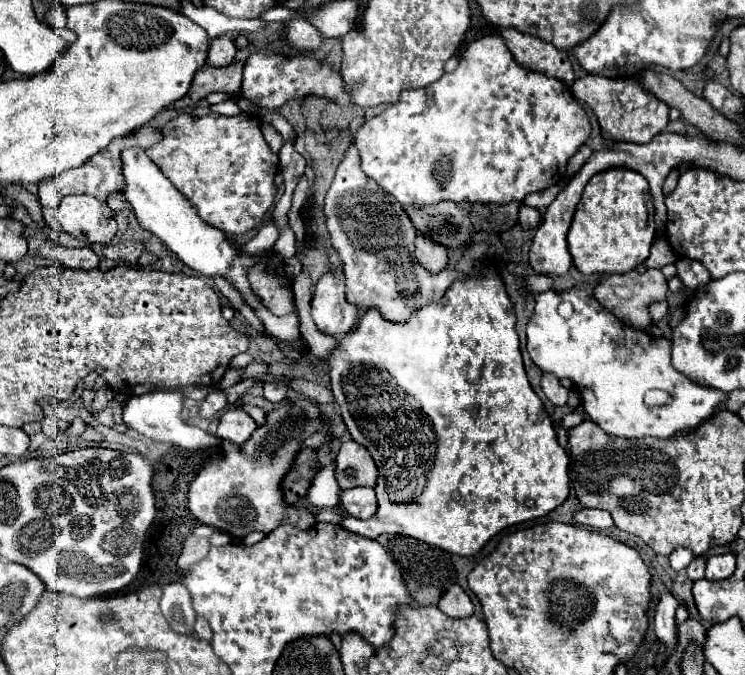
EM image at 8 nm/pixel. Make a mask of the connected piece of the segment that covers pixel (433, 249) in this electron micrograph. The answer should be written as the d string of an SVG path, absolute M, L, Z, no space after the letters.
M417 235L415 257L431 273L439 273L447 265L447 249L441 243L431 243L431 239L427 239L427 235Z

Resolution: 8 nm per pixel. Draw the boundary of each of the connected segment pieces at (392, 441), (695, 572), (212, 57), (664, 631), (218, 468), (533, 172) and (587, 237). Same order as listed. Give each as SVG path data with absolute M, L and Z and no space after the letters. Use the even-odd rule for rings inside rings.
M493 257L481 259L481 273L479 275L469 275L465 281L455 281L455 285L451 285L445 291L445 295L440 301L427 303L415 315L411 315L411 319L407 319L403 323L391 323L389 319L381 319L379 311L375 311L375 307L371 307L369 311L365 311L361 315L361 319L357 321L357 327L351 329L351 335L337 337L337 347L329 353L327 365L329 365L329 377L331 377L331 391L335 395L339 409L341 409L341 417L347 425L347 431L351 433L351 437L357 443L361 443L371 453L371 457L375 459L377 469L379 469L379 479L377 479L377 487L375 487L377 503L379 503L377 515L367 521L343 517L341 525L345 529L349 529L357 535L369 537L369 539L375 539L381 533L397 533L397 535L421 539L429 545L441 547L447 553L475 555L501 529L515 525L515 523L521 523L521 521L527 521L527 519L543 517L567 499L567 495L569 495L569 473L567 473L569 457L559 447L551 417L527 381L523 357L519 351L519 337L515 331L513 303L507 295L505 281L503 281L501 271L497 269L497 261ZM431 443L435 443L433 465L431 465Z
M705 557L695 559L695 561L687 567L687 575L689 575L689 579L691 579L691 581L703 579L703 577L705 577Z
M229 35L215 37L215 39L211 39L211 45L209 45L207 65L227 67L227 65L233 63L235 53L237 53L237 49L235 49L235 43L233 43L233 37L229 37Z
M669 591L659 593L653 625L655 625L655 635L667 647L673 647L675 637L677 637L677 627L675 627L675 609L677 607L679 607L679 601Z
M305 397L297 401L283 401L265 417L265 425L257 427L241 447L223 441L221 457L209 461L195 475L189 487L189 509L205 525L217 527L233 537L245 537L251 531L269 533L279 525L293 525L299 529L309 529L315 523L315 513L303 507L293 507L283 503L281 481L283 475L295 463L295 455L301 445L323 425L321 409L315 401Z
M487 35L483 39L473 41L465 49L465 53L463 53L463 57L459 61L459 67L453 73L443 75L439 81L431 83L429 87L413 89L413 91L403 91L401 93L401 99L397 103L389 105L383 113L379 113L377 117L373 117L365 125L361 125L359 131L357 131L357 135L355 135L355 145L361 151L361 167L363 167L363 173L367 177L375 179L403 207L423 209L423 207L435 205L439 201L457 201L457 203L461 203L461 201L469 201L469 203L509 203L509 201L523 201L529 193L549 189L551 185L557 185L559 181L563 181L569 159L587 141L589 133L591 133L589 117L583 111L583 107L577 103L577 99L573 99L573 95L567 89L567 85L563 85L557 79L545 77L541 73L533 73L529 69L523 69L521 65L515 63L515 59L511 57L509 49L505 47L505 43L503 43L503 39L499 35ZM445 167L449 169L449 177L445 181L439 181L437 179L437 173L441 169L445 169Z
M613 167L593 175L583 191L583 197L573 215L573 223L567 235L569 253L573 257L575 267L581 273L629 273L635 271L639 263L649 257L649 247L655 237L655 221L653 221L653 199L649 195L649 185L643 175L631 169Z

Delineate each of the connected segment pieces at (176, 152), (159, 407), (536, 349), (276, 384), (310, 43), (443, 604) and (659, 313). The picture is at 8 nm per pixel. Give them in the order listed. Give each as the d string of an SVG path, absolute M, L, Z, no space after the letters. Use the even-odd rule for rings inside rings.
M181 113L163 125L163 139L149 147L145 153L187 197L187 201L195 203L201 219L207 219L207 223L219 227L227 235L241 235L261 225L265 211L273 205L273 199L277 195L275 175L279 171L279 155L273 153L271 147L265 143L259 125L259 119L249 113L241 113L237 117L225 117L219 113L195 117L191 113Z
M151 391L139 397L127 397L121 417L127 427L135 429L137 433L153 441L165 441L165 443L179 445L183 449L193 449L193 451L219 445L219 437L213 437L203 429L185 425L181 419L181 407L183 407L183 395L179 391Z
M581 289L539 293L527 325L527 351L543 373L571 379L589 419L615 437L669 439L677 431L695 429L725 399L723 391L703 387L671 365L669 339L655 339L645 331L625 327L595 297ZM561 301L573 305L569 319L557 313Z
M267 381L265 389L263 389L263 397L269 401L281 401L283 397L287 397L289 385L285 381Z
M293 19L285 23L285 37L293 47L317 49L321 45L321 33L307 19Z
M453 585L437 603L437 607L449 615L449 617L469 617L473 615L473 603L469 599L469 595L459 587L459 585Z
M667 301L653 303L653 305L649 307L649 313L651 313L651 317L653 317L653 323L659 323L659 321L661 321L661 319L667 315L667 309L669 309Z

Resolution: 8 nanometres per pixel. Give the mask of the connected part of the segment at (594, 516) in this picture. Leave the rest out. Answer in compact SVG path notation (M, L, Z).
M587 507L573 513L573 523L575 525L585 525L585 527L595 527L595 529L613 527L613 519L611 519L611 515L607 511L603 511L603 509L587 509Z

